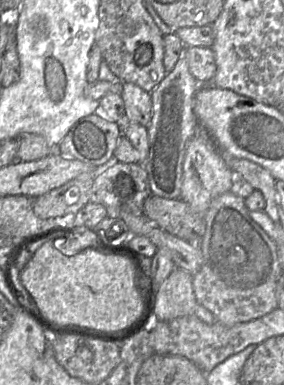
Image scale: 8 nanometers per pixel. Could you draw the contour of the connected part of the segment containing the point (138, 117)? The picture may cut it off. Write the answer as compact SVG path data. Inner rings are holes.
M123 82L121 96L125 105L126 120L147 127L152 116L151 93L139 86Z

